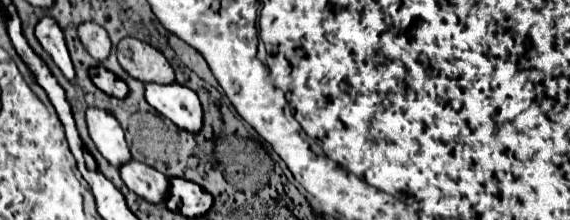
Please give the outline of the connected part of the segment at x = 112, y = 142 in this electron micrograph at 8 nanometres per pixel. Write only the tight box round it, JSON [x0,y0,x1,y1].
[85,107,131,167]

